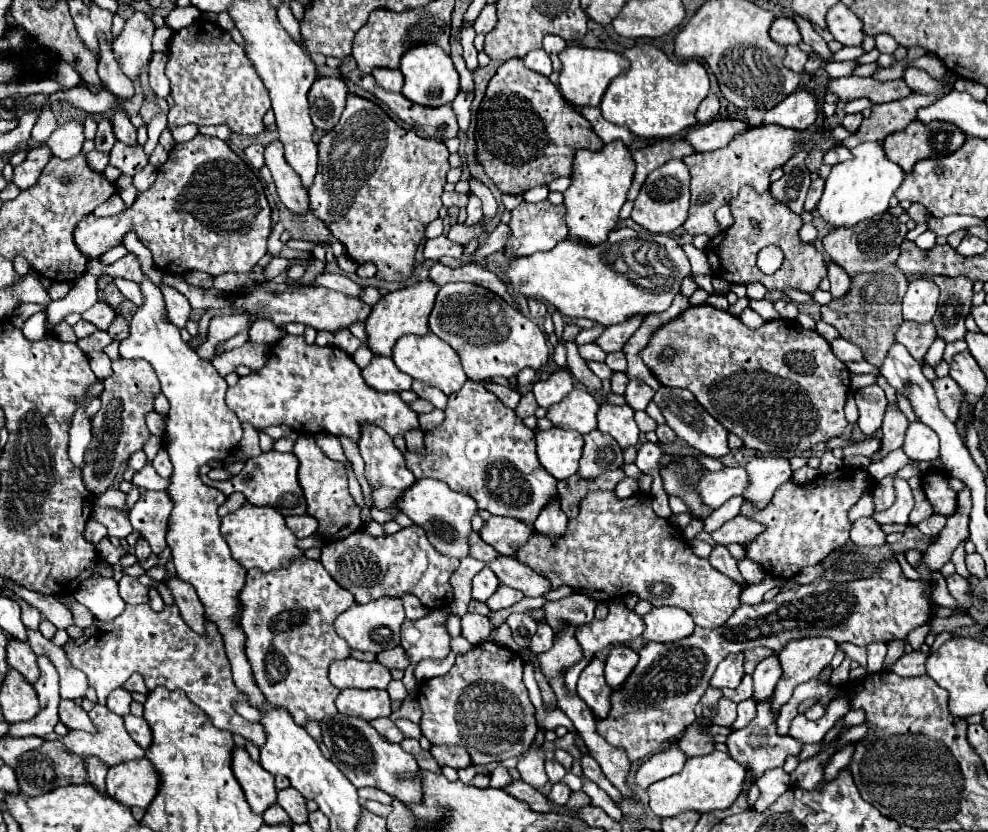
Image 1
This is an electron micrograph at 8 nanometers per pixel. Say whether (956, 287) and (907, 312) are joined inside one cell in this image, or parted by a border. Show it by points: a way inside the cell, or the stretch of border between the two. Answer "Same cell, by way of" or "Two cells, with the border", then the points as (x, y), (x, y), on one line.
Two cells, with the border (931, 278), (936, 283), (936, 286), (938, 286), (939, 288), (939, 300), (937, 310), (934, 314), (934, 317), (932, 318), (931, 323)

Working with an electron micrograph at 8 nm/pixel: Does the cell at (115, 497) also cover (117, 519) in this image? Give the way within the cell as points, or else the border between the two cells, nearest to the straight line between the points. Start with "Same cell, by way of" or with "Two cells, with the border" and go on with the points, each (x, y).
Two cells, with the border (95, 505), (109, 506), (117, 509), (125, 509)

